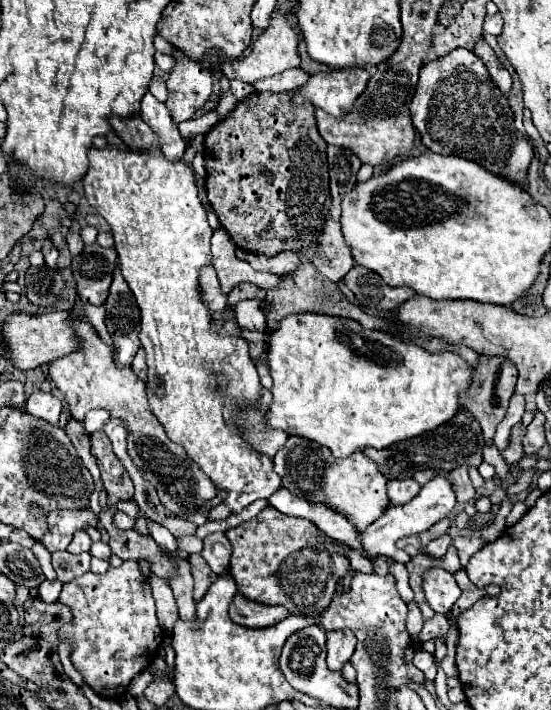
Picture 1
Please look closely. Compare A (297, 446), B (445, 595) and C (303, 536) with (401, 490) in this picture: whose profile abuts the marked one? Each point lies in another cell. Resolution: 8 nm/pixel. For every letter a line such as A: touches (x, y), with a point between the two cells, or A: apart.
A: touches (386, 492)
B: apart
C: apart

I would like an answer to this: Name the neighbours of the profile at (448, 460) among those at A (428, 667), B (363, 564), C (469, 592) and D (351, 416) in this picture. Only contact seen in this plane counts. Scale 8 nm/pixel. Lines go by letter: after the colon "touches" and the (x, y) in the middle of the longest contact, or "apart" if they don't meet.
A: apart
B: apart
C: apart
D: touches (415, 436)

